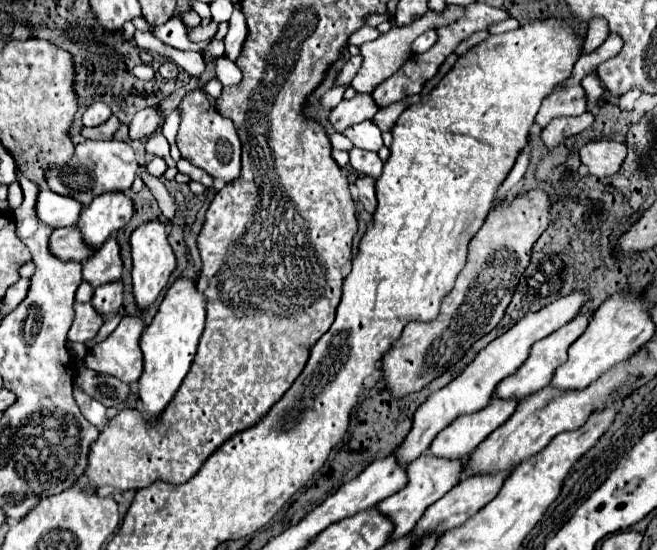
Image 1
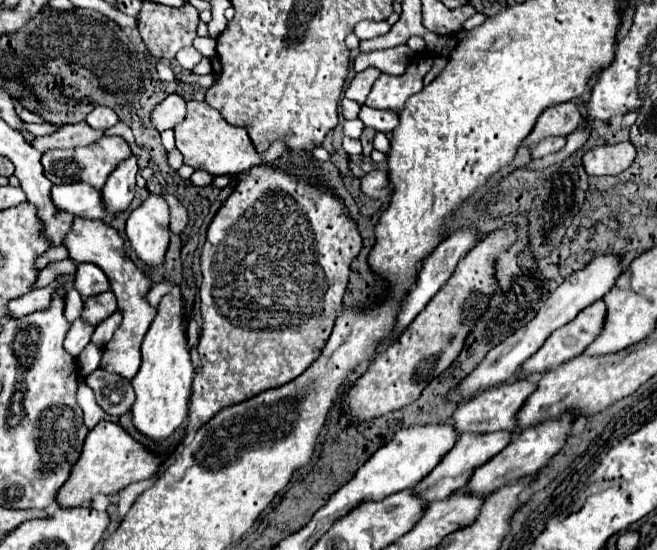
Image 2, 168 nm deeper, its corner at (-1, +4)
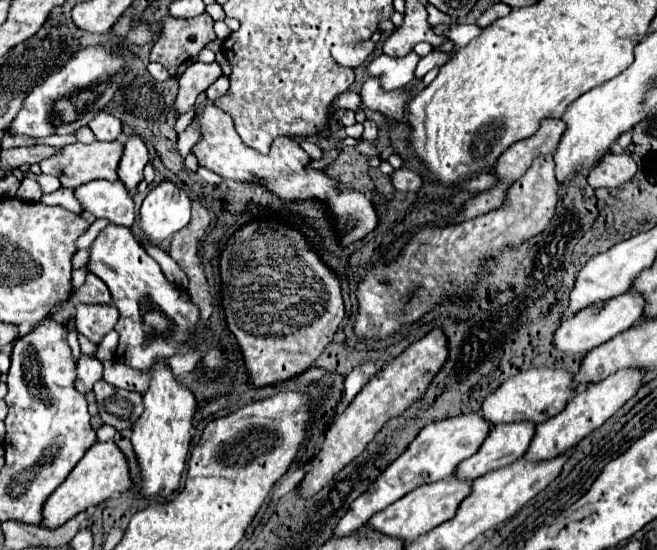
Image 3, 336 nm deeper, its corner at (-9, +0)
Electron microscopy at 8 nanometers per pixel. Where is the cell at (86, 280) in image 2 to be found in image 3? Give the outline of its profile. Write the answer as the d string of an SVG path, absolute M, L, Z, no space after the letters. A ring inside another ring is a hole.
M87 273L85 285L77 291L79 303L111 303L109 287L93 273Z

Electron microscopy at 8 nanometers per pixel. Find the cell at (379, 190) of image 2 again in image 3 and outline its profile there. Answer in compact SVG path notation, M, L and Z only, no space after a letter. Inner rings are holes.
M397 169L391 173L391 183L397 191L417 191L421 187L421 179L417 173L407 169Z

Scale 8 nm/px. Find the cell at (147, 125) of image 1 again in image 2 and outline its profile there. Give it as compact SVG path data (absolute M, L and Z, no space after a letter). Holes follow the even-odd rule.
M177 93L175 95L169 95L165 101L161 101L155 107L153 115L151 115L157 131L173 129L175 125L179 125L185 119L185 115L187 115L187 107L185 105L187 105L185 97L177 95Z

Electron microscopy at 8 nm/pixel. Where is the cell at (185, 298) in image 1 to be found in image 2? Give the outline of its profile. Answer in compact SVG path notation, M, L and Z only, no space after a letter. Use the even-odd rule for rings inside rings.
M165 295L159 303L157 317L149 327L141 347L141 369L133 377L133 391L137 401L131 409L133 425L139 433L151 441L169 439L189 419L189 397L193 383L193 363L183 329L183 307L181 299Z

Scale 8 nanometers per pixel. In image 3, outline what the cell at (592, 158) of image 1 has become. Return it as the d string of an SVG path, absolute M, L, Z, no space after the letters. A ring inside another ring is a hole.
M631 153L621 155L605 155L597 167L593 167L587 175L587 181L593 189L599 187L619 187L629 181L637 173L637 163L633 161Z

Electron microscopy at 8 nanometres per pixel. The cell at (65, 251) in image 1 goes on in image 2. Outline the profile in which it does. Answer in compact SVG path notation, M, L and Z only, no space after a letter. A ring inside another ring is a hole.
M77 217L75 223L73 223L73 229L63 239L63 243L69 249L69 257L75 263L85 263L85 261L93 263L93 265L101 267L101 271L105 271L107 279L111 281L111 291L117 297L117 303L119 303L117 311L121 311L123 321L117 327L113 339L103 347L101 367L105 371L123 375L125 379L133 379L133 375L139 371L139 363L141 363L141 351L139 349L141 349L143 337L145 337L147 329L151 327L155 313L157 313L155 307L149 305L149 301L145 299L145 295L151 289L151 279L127 257L123 237L117 233L117 229L113 229L105 221Z

